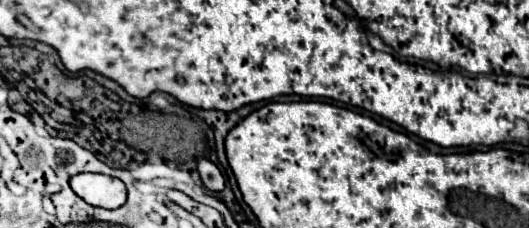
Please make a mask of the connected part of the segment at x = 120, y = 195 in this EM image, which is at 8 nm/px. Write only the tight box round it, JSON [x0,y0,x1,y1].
[70,173,126,209]

